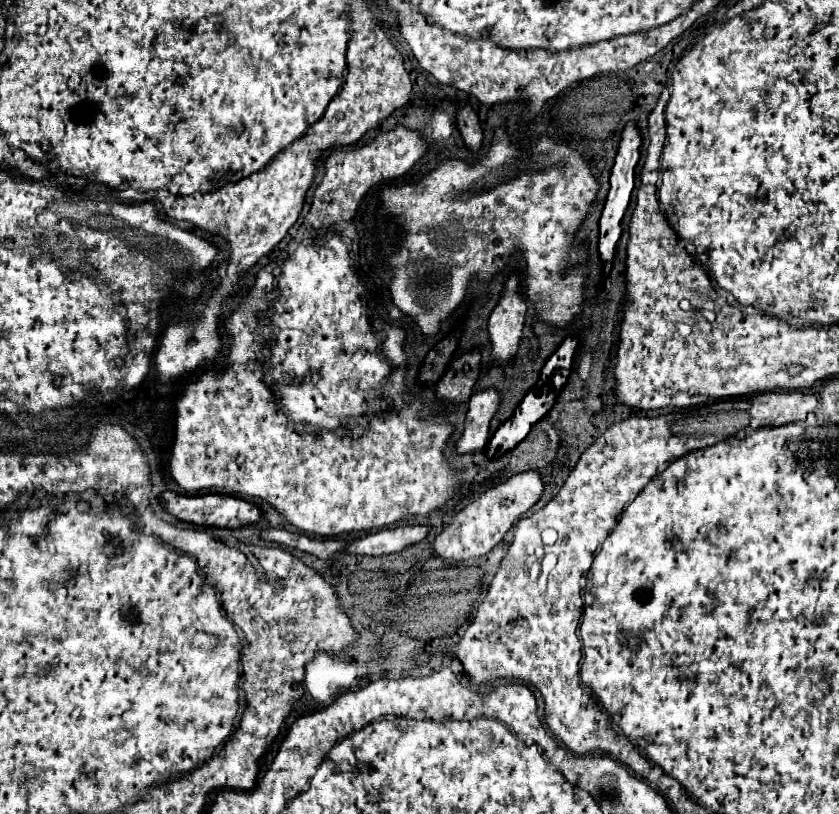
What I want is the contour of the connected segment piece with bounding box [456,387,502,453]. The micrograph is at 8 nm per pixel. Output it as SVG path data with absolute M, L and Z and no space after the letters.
M496 387L478 391L470 397L470 407L464 423L464 433L456 445L458 453L470 453L484 449L488 443L488 425L502 403L502 395Z

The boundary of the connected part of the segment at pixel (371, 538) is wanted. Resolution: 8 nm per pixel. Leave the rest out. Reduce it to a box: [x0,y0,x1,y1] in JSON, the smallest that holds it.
[346,525,430,555]

